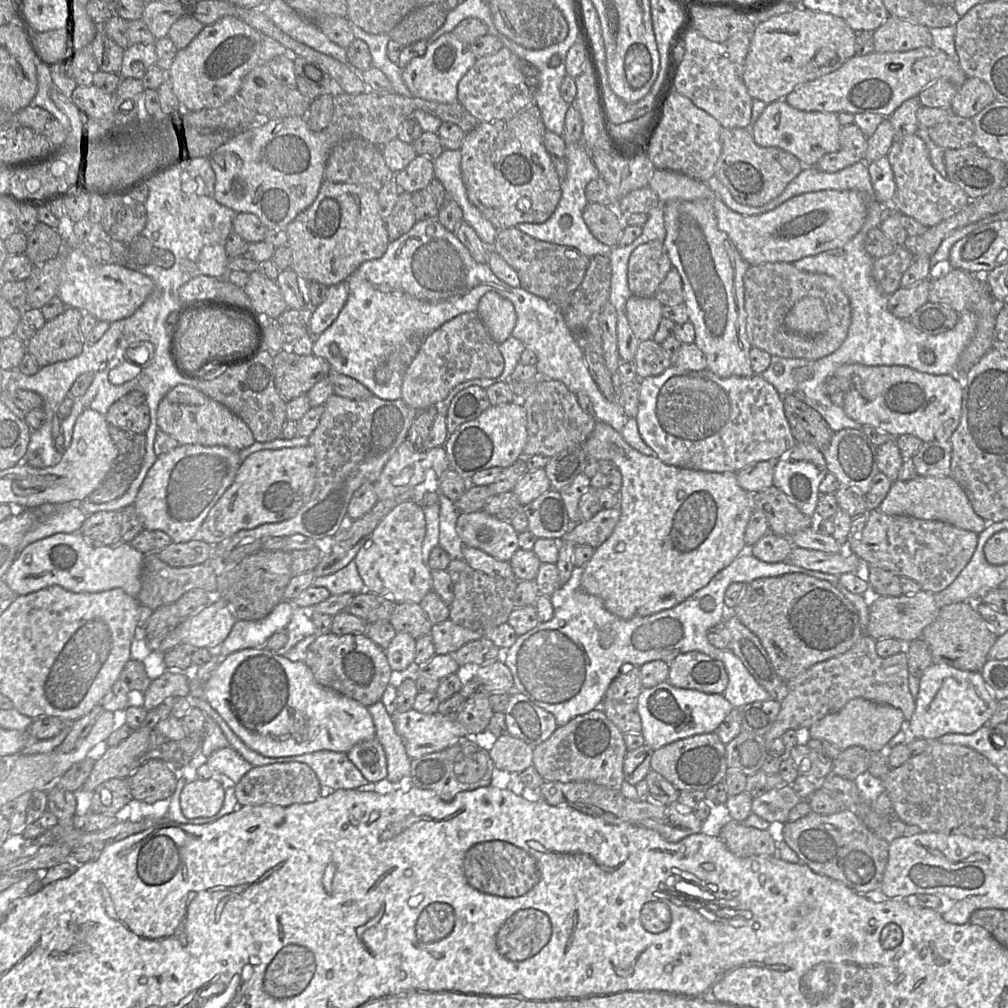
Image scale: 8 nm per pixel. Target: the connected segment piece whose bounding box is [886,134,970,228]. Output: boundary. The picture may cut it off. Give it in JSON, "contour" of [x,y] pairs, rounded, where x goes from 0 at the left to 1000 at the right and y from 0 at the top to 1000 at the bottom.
{"contour":[[[909,133],[887,140],[879,156],[889,183],[886,206],[920,226],[945,214],[962,199],[952,186],[927,167],[918,141]]]}

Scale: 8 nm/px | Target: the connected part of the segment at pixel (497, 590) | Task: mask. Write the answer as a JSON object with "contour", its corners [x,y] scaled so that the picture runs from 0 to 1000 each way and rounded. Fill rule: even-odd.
{"contour":[[[447,555],[442,564],[450,580],[450,594],[445,600],[445,615],[460,623],[482,628],[488,623],[503,618],[510,604],[509,592],[512,573],[486,571],[470,565],[460,556]]]}

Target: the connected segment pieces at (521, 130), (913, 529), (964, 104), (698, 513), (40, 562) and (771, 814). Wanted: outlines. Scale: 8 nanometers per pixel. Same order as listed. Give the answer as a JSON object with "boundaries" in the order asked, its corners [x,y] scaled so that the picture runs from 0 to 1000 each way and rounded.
{"boundaries":[[[[526,103],[516,109],[511,115],[504,119],[491,119],[486,121],[475,121],[475,123],[466,131],[463,131],[458,141],[457,151],[457,174],[462,188],[463,195],[478,213],[485,218],[492,227],[500,228],[506,225],[512,225],[516,221],[539,221],[543,219],[550,211],[557,196],[557,178],[549,164],[548,155],[542,149],[539,142],[539,135],[542,130],[538,120],[536,110],[531,103]]],[[[872,505],[861,507],[860,513],[861,513],[860,519],[855,529],[849,533],[846,533],[846,535],[841,537],[841,546],[848,549],[854,555],[855,558],[859,558],[861,561],[865,563],[872,563],[878,565],[882,565],[893,571],[899,571],[912,578],[916,586],[924,588],[934,587],[935,585],[938,584],[950,572],[953,566],[958,563],[958,561],[963,556],[970,540],[969,529],[950,524],[946,521],[935,517],[911,515],[899,511],[881,511],[874,508]]],[[[959,77],[944,98],[942,109],[949,115],[963,118],[987,99],[984,89],[976,80]]],[[[596,418],[591,419],[587,430],[582,437],[575,441],[578,442],[583,454],[606,456],[617,471],[617,482],[614,487],[616,507],[614,517],[605,533],[594,543],[590,544],[586,555],[577,562],[578,568],[576,572],[577,584],[586,590],[594,592],[598,596],[600,603],[610,611],[617,614],[639,612],[675,599],[689,587],[699,582],[713,566],[720,563],[734,550],[742,545],[739,539],[739,526],[749,504],[746,490],[739,487],[733,481],[729,468],[692,467],[662,461],[652,454],[652,452],[642,452],[629,445],[619,437],[616,429]]],[[[56,529],[20,546],[3,575],[17,591],[57,580],[71,587],[100,587],[120,583],[130,592],[136,593],[140,584],[142,555],[143,550],[125,538],[116,541],[93,541],[79,529]]],[[[783,779],[768,782],[746,794],[746,807],[757,813],[766,815],[782,815],[784,804],[796,793]]]]}

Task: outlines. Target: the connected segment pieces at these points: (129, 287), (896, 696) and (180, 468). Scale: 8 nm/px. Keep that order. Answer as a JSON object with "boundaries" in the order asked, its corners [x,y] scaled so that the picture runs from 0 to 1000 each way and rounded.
{"boundaries":[[[[81,246],[65,247],[62,278],[57,294],[66,305],[76,306],[106,319],[129,314],[152,290],[154,282],[147,274],[121,261],[92,260]]],[[[858,630],[838,648],[813,657],[803,664],[779,676],[780,690],[765,723],[757,730],[762,740],[784,723],[804,722],[822,708],[834,704],[843,694],[856,692],[874,698],[882,698],[895,705],[898,714],[905,711],[908,692],[902,685],[901,655],[898,647],[875,653],[869,647],[869,636]]],[[[195,440],[178,441],[157,452],[132,499],[143,523],[163,527],[174,539],[192,535],[207,507],[232,478],[239,458],[235,446]]]]}

